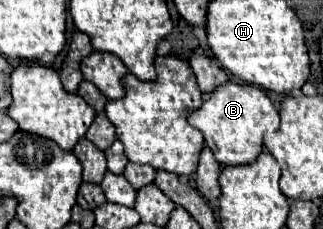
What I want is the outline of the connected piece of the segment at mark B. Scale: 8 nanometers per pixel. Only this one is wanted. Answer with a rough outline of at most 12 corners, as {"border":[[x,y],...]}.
{"border":[[217,86],[189,124],[221,166],[257,158],[279,112],[261,88]]}

